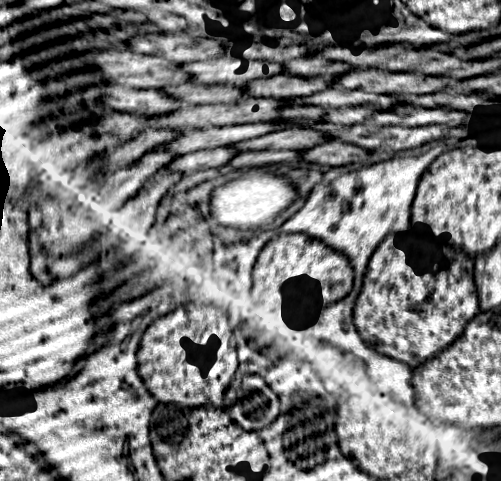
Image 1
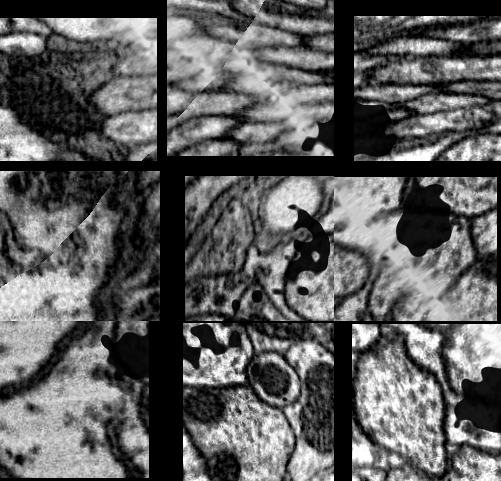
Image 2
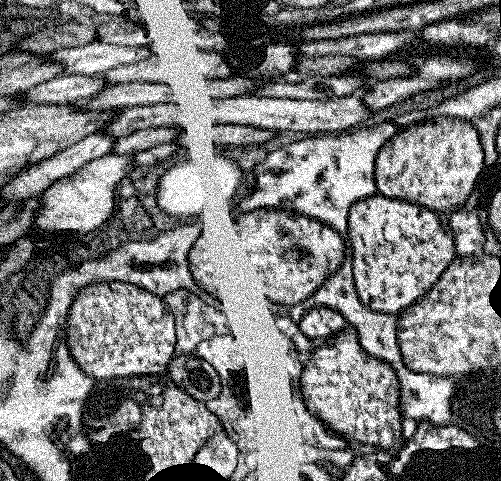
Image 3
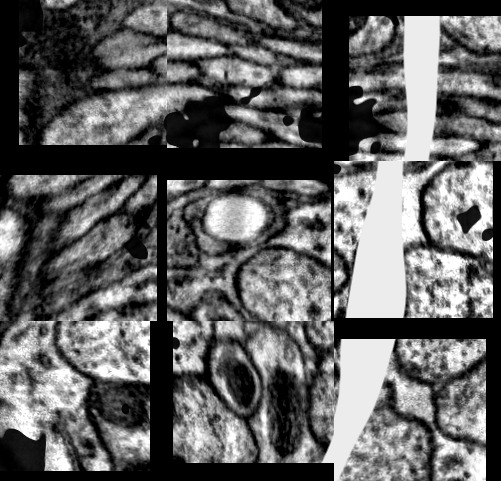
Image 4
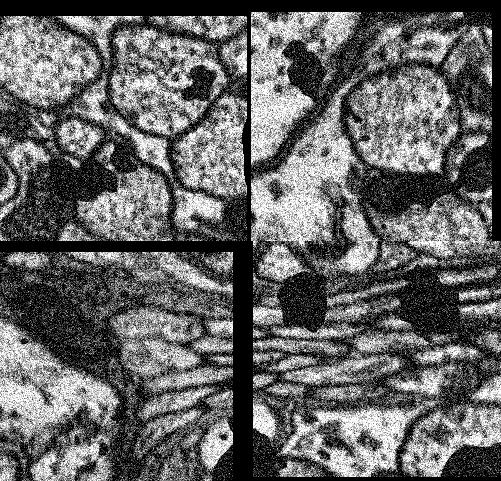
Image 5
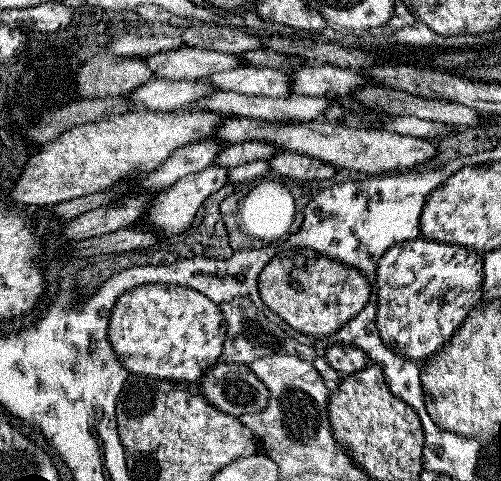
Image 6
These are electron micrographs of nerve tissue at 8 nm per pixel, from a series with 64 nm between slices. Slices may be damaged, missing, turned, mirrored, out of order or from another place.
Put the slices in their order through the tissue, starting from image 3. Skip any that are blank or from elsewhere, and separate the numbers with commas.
3, 6, 4, 1, 2, 5

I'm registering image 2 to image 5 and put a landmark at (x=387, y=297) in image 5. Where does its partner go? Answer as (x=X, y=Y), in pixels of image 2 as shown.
(x=405, y=50)

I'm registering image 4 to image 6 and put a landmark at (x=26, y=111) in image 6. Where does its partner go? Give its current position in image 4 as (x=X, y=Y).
(x=29, y=85)

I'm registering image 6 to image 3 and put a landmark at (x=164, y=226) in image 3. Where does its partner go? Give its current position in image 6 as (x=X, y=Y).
(x=237, y=245)

